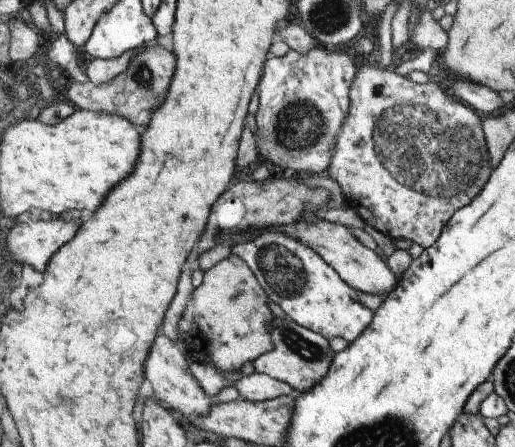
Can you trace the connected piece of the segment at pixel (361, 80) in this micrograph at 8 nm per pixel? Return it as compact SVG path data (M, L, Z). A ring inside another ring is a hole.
M369 59L359 61L356 78L350 86L350 108L325 175L334 178L350 207L364 223L394 240L408 238L422 248L438 240L446 223L458 210L470 204L490 176L490 154L482 119L472 108L454 100L436 82L413 82L395 70L380 70Z

